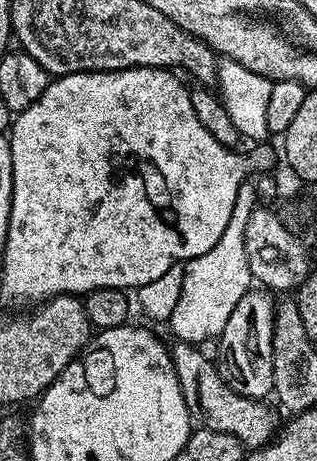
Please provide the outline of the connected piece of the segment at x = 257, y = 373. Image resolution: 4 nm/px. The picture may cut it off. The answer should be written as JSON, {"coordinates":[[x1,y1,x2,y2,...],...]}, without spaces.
{"coordinates":[[252,287,233,308,233,313,218,336,218,360,221,379,242,397,270,398,275,392,273,379,273,335,276,298,263,287]]}

